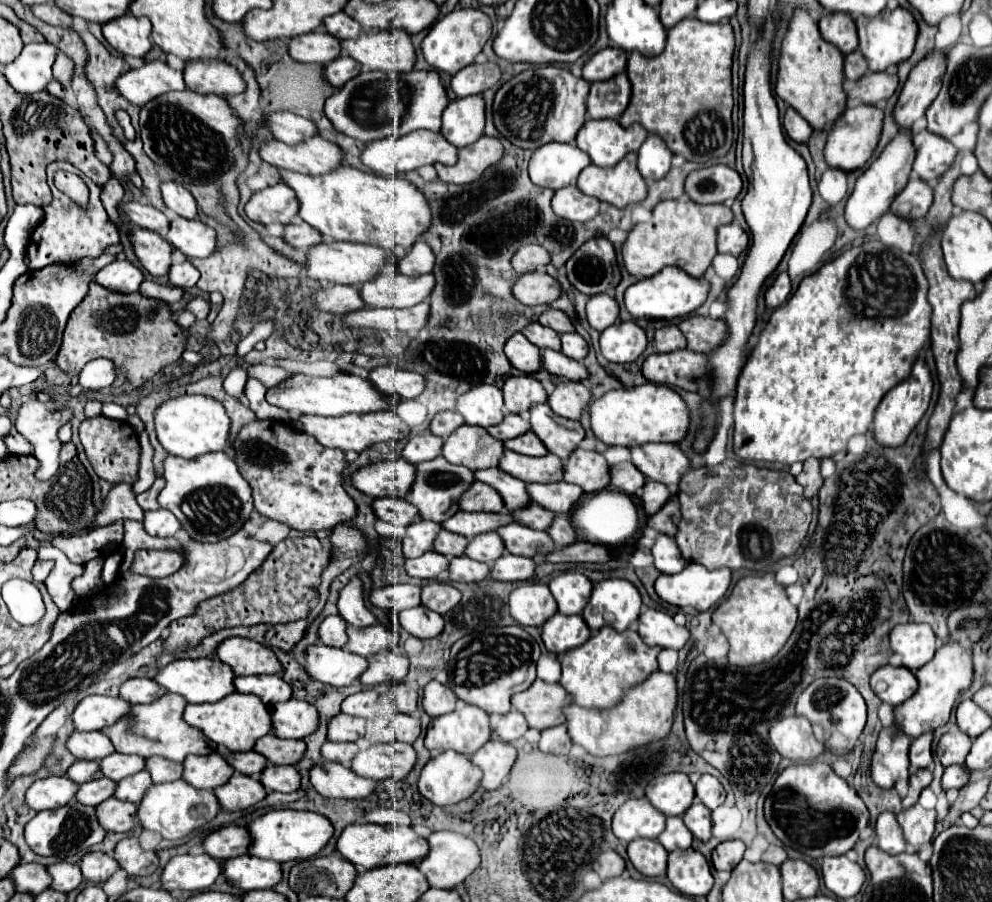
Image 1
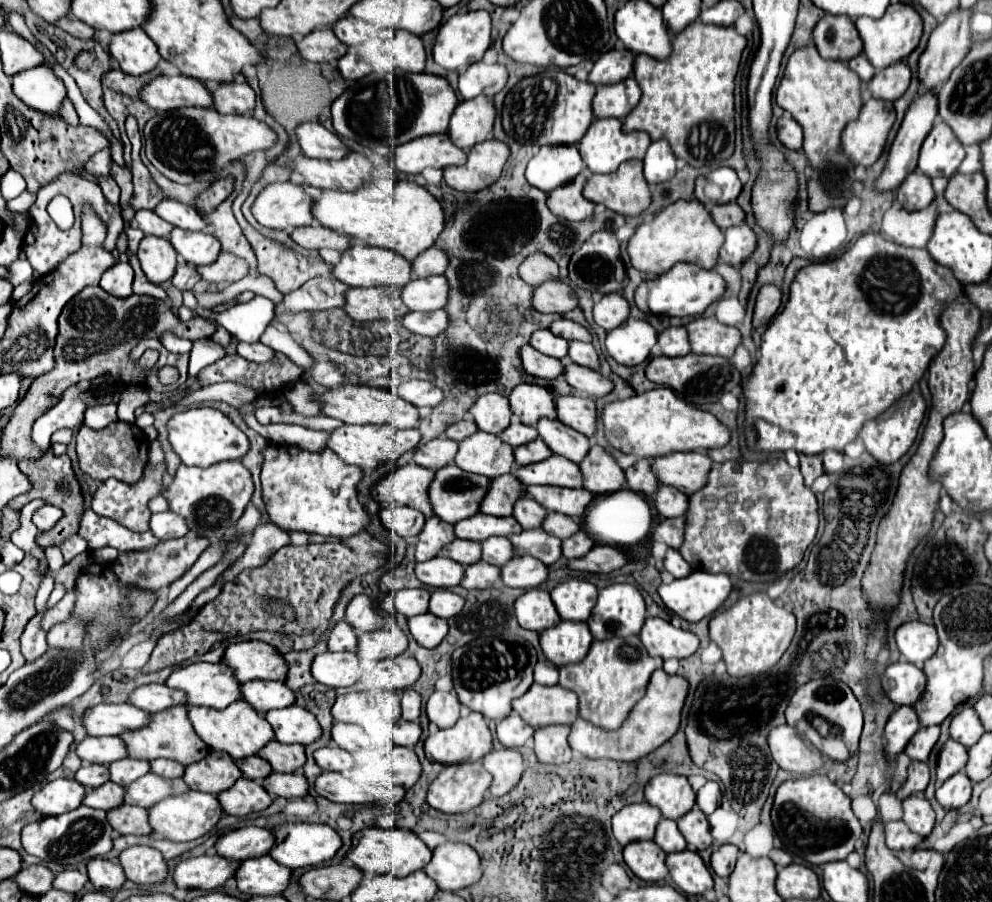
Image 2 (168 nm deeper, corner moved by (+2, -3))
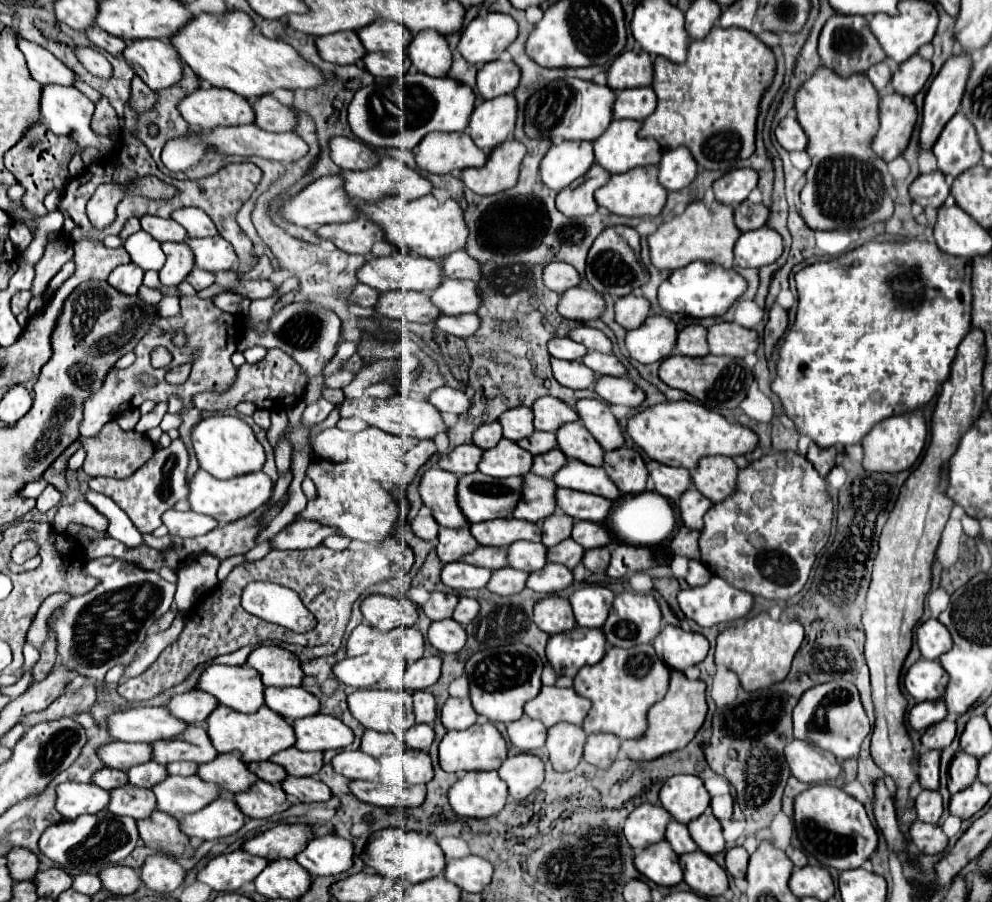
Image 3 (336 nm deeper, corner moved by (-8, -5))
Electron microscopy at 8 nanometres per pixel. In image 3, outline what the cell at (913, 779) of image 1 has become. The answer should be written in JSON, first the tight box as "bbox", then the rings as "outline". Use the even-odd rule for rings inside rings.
{"bbox":[919,750,941,790],"outline":[[[927,750],[919,756],[919,784],[925,790],[939,788],[939,756],[941,750]]]}

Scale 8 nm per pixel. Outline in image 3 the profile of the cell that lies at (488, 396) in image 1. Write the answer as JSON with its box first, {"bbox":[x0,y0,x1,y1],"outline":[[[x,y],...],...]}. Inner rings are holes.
{"bbox":[499,408,535,442],"outline":[[[509,408],[499,416],[499,424],[503,428],[503,436],[517,442],[525,436],[529,436],[535,428],[533,428],[533,412],[531,408]]]}

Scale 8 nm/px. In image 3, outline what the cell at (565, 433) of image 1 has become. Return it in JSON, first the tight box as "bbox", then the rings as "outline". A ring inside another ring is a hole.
{"bbox":[557,422,603,466],"outline":[[[569,422],[563,424],[557,432],[557,446],[565,456],[577,458],[591,466],[601,466],[603,462],[603,448],[599,442],[581,426],[581,422]]]}

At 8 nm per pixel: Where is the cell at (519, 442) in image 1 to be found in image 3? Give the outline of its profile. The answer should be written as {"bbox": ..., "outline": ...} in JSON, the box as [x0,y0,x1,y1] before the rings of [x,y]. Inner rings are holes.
{"bbox":[531,448,567,478],"outline":[[[553,448],[549,452],[543,452],[543,454],[537,454],[533,456],[533,466],[531,466],[531,472],[537,474],[537,476],[543,476],[543,478],[553,478],[553,474],[567,462],[565,454],[559,450],[559,448]]]}

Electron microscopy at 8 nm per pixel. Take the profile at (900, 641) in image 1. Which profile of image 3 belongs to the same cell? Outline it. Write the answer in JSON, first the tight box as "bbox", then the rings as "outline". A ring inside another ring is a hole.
{"bbox":[917,620,951,660],"outline":[[[927,620],[917,628],[917,646],[921,656],[927,660],[937,660],[941,654],[951,650],[951,634],[939,620]]]}

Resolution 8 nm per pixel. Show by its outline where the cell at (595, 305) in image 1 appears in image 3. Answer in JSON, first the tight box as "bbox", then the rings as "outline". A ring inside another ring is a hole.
{"bbox":[615,294,649,330],"outline":[[[627,294],[625,298],[615,300],[615,322],[625,330],[637,328],[649,314],[649,302],[643,296]]]}

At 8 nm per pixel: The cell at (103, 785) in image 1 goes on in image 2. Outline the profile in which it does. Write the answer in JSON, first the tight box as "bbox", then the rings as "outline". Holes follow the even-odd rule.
{"bbox":[83,782,125,812],"outline":[[[105,782],[99,788],[91,788],[87,792],[83,804],[109,812],[109,810],[113,810],[113,808],[123,804],[123,796],[125,796],[125,788],[123,786],[119,786],[115,782]]]}

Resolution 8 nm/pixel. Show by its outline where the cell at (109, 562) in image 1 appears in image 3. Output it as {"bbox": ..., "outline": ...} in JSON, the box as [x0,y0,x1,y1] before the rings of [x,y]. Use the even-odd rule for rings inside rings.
{"bbox":[51,500,107,534],"outline":[[[77,500],[71,506],[59,506],[55,512],[55,518],[51,522],[53,532],[63,534],[69,524],[85,524],[89,528],[95,528],[99,534],[107,534],[107,518],[101,516],[89,502]]]}

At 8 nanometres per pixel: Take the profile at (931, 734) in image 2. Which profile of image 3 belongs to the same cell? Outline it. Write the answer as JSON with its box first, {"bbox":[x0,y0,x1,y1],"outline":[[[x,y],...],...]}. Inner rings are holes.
{"bbox":[921,720,955,750],"outline":[[[941,720],[937,726],[931,726],[921,736],[921,744],[929,750],[943,750],[947,748],[955,738],[955,722],[953,720]]]}

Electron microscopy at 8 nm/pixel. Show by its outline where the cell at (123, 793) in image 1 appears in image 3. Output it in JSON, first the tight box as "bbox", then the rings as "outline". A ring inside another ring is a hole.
{"bbox":[151,776,221,818],"outline":[[[167,776],[151,790],[157,798],[157,810],[173,818],[181,818],[181,814],[201,810],[203,806],[213,802],[213,798],[221,796],[219,788],[203,782],[199,776]]]}

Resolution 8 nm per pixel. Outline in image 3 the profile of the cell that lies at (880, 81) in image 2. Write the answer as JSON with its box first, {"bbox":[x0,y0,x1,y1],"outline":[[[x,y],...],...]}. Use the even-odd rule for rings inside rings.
{"bbox":[891,56,931,98],"outline":[[[919,56],[909,58],[899,66],[899,70],[891,78],[891,86],[897,94],[913,98],[919,90],[923,90],[925,82],[931,76],[931,62],[921,60]]]}

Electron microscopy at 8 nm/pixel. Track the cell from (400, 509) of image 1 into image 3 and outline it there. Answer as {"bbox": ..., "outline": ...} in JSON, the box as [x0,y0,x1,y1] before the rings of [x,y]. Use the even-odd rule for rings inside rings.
{"bbox":[411,516,439,540],"outline":[[[415,516],[411,520],[411,528],[423,540],[433,540],[437,538],[437,532],[439,532],[439,526],[433,516]]]}

